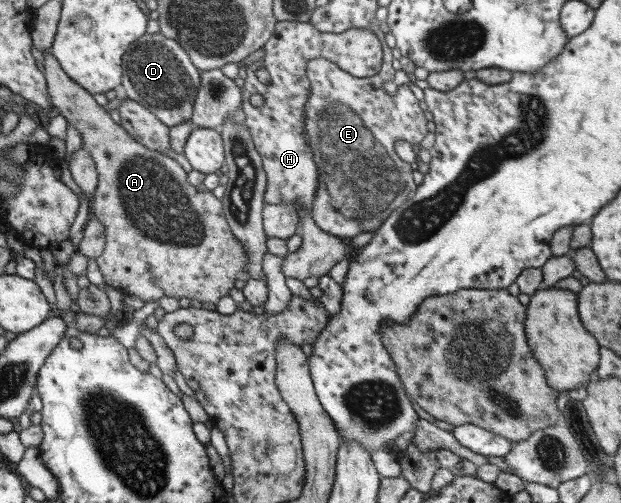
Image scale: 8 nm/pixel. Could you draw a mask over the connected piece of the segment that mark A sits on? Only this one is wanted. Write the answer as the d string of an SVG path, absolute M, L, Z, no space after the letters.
M50 50L42 51L44 56L44 73L48 86L49 101L56 115L65 118L67 123L74 127L75 131L79 131L83 148L89 153L91 159L97 166L97 178L99 181L96 193L90 200L90 214L95 217L102 225L105 231L105 248L104 251L95 259L104 281L113 288L121 290L123 293L132 293L136 297L140 297L142 301L157 301L159 299L169 297L179 299L197 299L207 307L213 308L222 297L226 297L230 293L230 289L234 287L236 279L238 279L240 271L247 269L248 254L244 244L233 234L231 227L228 225L226 216L223 214L223 207L220 198L216 198L212 192L198 192L196 186L190 185L186 171L176 162L174 158L166 156L165 153L148 149L144 144L136 141L124 127L112 120L110 113L105 111L103 107L98 105L96 100L89 91L80 87L73 79L70 79L66 72L61 68L58 60L51 54Z

